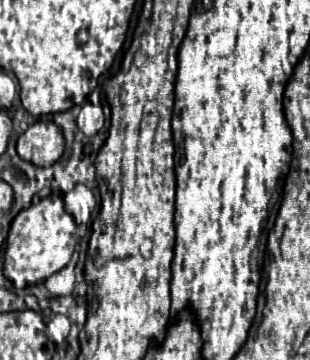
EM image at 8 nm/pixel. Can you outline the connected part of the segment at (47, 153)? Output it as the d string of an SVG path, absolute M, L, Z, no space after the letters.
M52 120L32 124L18 138L18 156L30 164L50 167L64 152L62 130Z

